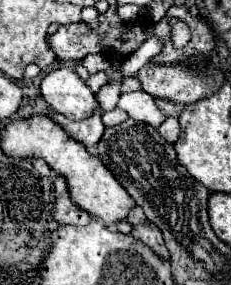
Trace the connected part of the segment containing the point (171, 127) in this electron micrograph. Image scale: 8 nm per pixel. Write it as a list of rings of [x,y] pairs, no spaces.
[[[168,117],[162,125],[160,125],[160,129],[158,129],[160,133],[162,133],[162,137],[168,141],[168,143],[176,143],[176,139],[178,139],[178,135],[180,135],[180,127],[178,127],[178,119],[174,119],[174,117]]]

